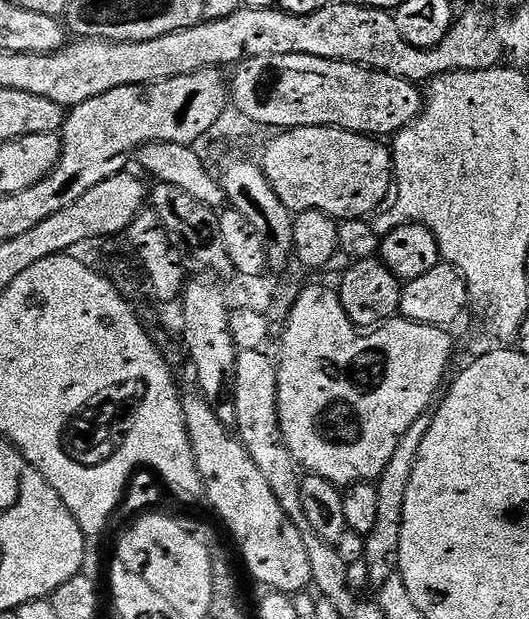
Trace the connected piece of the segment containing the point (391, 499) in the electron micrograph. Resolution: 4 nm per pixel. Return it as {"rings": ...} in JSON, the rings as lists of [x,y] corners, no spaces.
{"rings":[[[422,418],[411,422],[411,426],[407,430],[407,434],[403,434],[399,446],[395,446],[395,454],[391,454],[391,462],[387,462],[383,474],[376,481],[378,513],[373,532],[365,536],[365,558],[363,561],[363,569],[365,568],[365,572],[369,575],[369,580],[373,583],[373,586],[380,586],[387,582],[387,578],[397,572],[399,534],[401,533],[401,523],[403,522],[403,502],[407,494],[411,470],[415,466],[421,443],[428,429],[428,419]]]}

